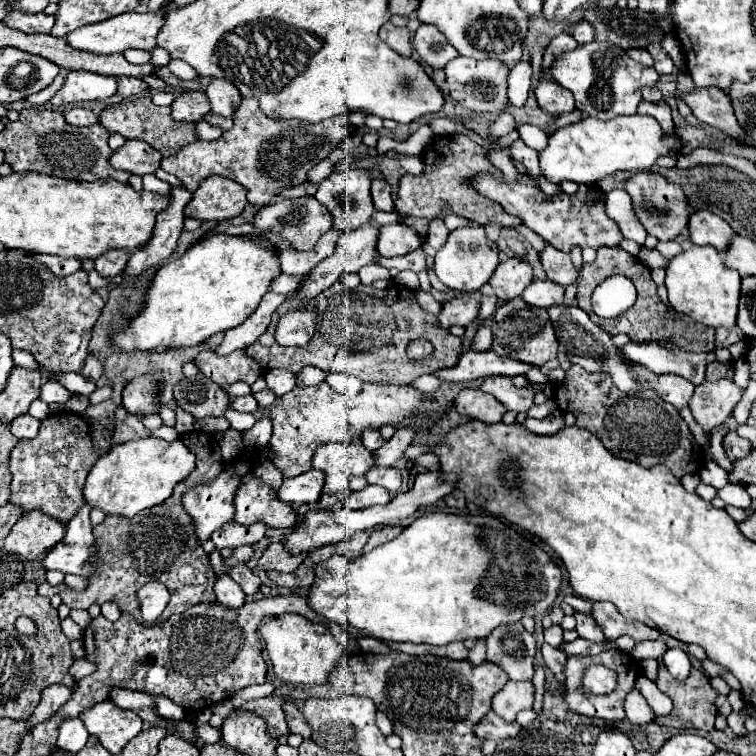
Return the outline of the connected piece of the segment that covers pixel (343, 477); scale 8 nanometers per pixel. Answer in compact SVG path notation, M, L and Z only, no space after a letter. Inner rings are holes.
M360 440L324 444L314 452L314 468L326 474L324 494L338 494L348 490L350 476L364 476L374 466L374 458L364 450Z

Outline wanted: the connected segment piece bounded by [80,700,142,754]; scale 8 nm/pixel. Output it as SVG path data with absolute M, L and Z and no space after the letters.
M110 700L98 702L92 710L84 710L80 718L110 754L118 754L142 730L142 718L136 712L122 710Z

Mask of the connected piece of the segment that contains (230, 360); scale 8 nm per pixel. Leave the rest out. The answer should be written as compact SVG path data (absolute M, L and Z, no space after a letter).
M212 350L200 352L196 356L196 366L204 376L220 386L230 386L238 380L254 384L258 376L264 374L264 370L260 370L260 364L254 358L248 358L244 350L236 350L228 356L216 356Z

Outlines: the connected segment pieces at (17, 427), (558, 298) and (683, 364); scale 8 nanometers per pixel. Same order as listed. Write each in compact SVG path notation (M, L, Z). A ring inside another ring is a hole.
M22 414L12 422L12 434L16 438L34 438L38 434L38 426L40 426L40 420L36 420L30 414Z
M534 280L526 286L524 294L520 296L524 302L528 302L530 306L538 306L538 308L552 308L562 304L564 298L564 288L550 282L550 280Z
M628 342L624 346L618 348L630 362L634 364L640 364L644 368L648 368L650 372L654 374L678 374L686 380L690 380L694 386L698 386L698 380L704 380L704 370L706 370L706 364L714 360L714 354L708 352L708 354L694 354L694 352L682 352L678 350L678 346L666 346L666 344L660 344L660 342Z

